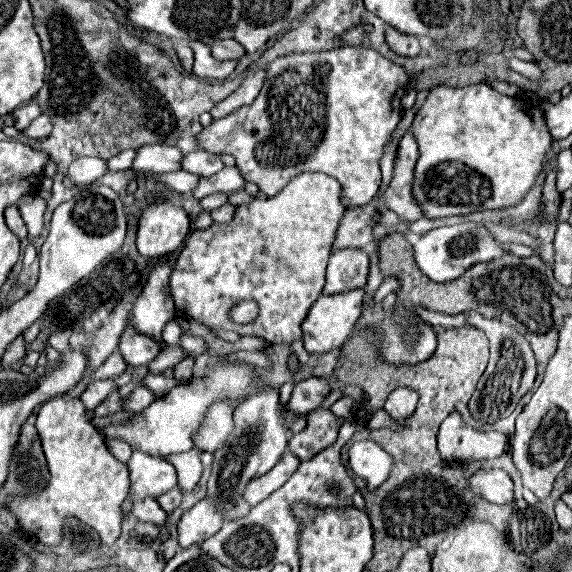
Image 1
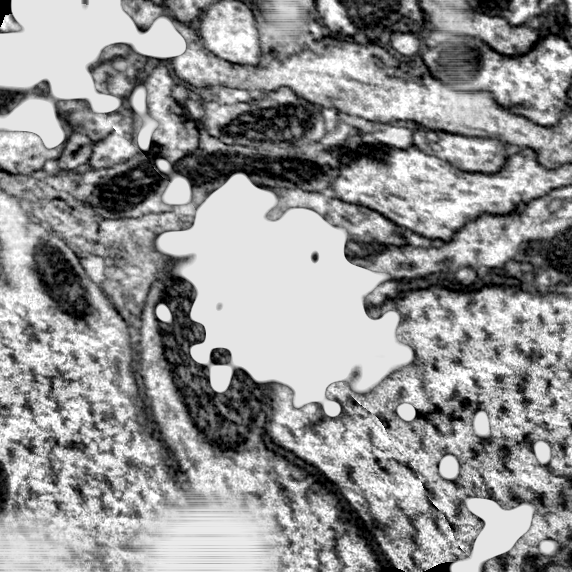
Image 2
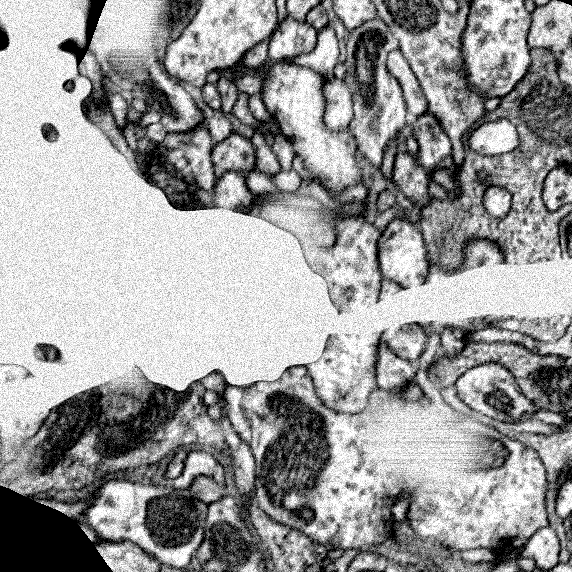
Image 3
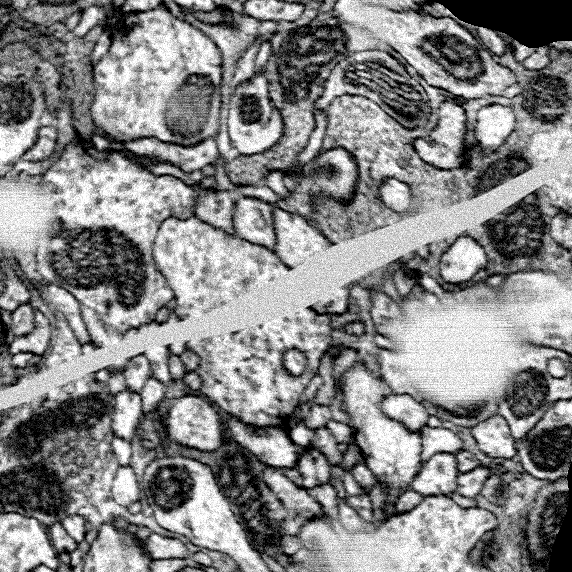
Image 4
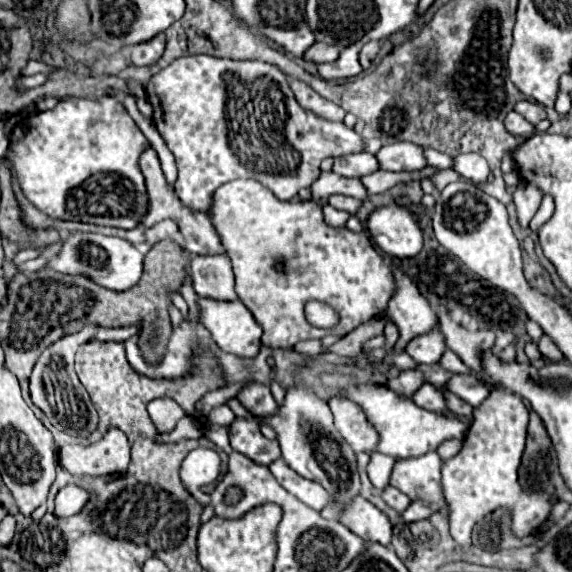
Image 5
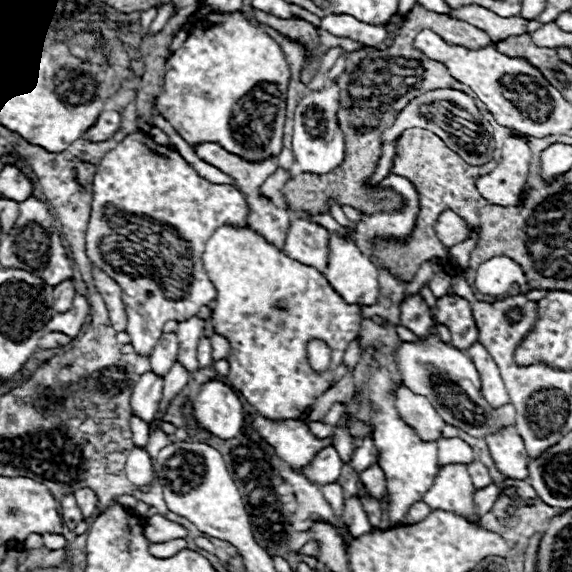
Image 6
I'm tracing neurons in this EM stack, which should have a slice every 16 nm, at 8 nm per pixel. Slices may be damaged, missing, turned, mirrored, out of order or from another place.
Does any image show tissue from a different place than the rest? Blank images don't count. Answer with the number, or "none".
2

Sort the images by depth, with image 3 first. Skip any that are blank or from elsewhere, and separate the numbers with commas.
3, 4, 1, 6, 5

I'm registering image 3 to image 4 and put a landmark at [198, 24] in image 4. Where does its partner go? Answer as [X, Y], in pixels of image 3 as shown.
[549, 485]

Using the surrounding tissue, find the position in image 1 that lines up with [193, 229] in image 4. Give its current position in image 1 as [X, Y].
[330, 211]

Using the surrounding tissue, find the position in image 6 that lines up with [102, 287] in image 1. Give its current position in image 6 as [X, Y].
[256, 483]

